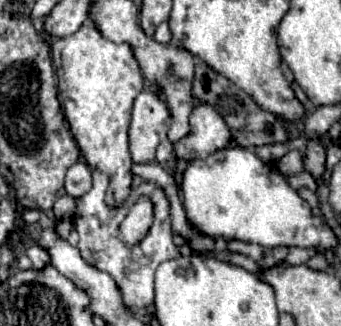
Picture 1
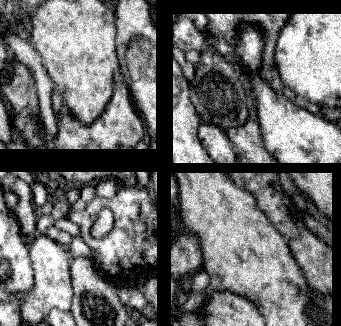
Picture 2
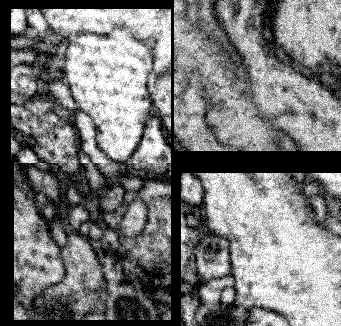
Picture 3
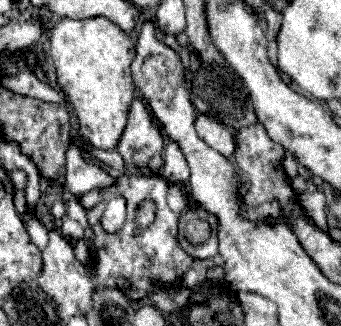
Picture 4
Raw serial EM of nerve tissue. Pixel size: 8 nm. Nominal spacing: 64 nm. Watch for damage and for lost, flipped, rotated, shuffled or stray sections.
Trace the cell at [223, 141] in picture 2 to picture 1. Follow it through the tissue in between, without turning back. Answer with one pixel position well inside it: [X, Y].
[208, 133]

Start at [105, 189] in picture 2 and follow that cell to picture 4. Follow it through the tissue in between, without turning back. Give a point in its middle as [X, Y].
[82, 177]

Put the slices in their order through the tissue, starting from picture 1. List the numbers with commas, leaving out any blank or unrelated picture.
1, 4, 3, 2

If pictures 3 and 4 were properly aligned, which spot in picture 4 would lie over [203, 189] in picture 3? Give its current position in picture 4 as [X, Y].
[187, 170]

